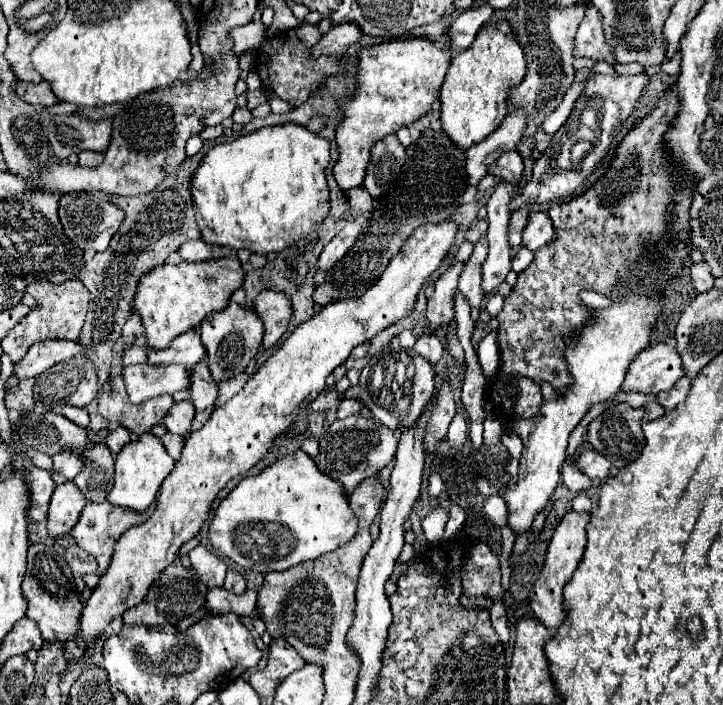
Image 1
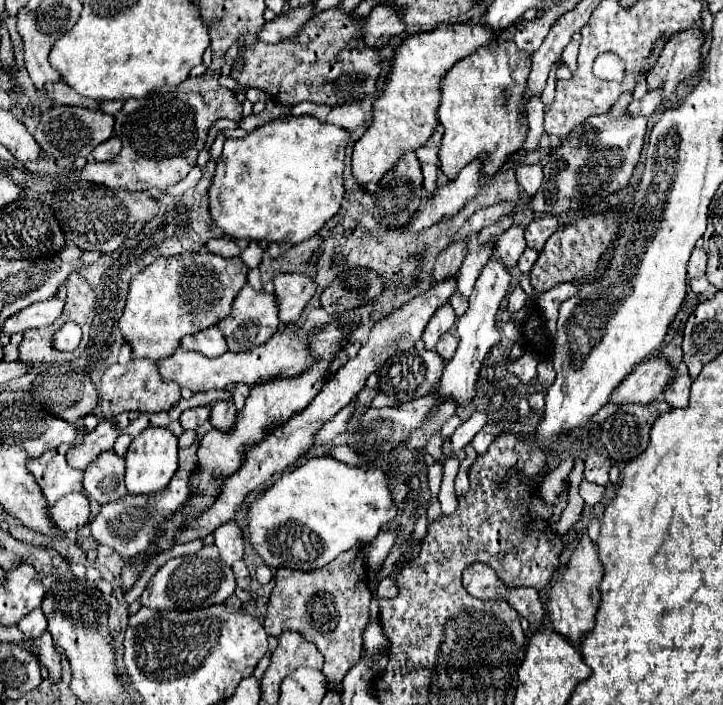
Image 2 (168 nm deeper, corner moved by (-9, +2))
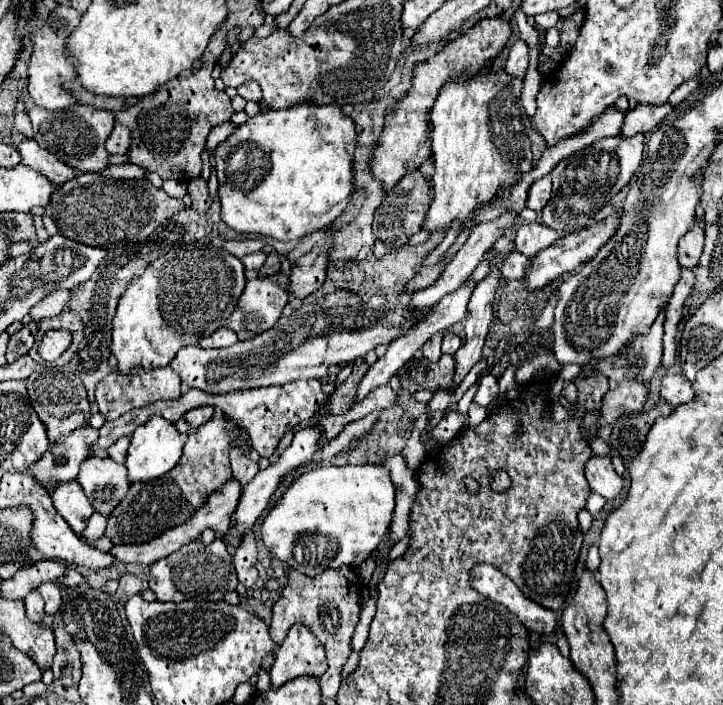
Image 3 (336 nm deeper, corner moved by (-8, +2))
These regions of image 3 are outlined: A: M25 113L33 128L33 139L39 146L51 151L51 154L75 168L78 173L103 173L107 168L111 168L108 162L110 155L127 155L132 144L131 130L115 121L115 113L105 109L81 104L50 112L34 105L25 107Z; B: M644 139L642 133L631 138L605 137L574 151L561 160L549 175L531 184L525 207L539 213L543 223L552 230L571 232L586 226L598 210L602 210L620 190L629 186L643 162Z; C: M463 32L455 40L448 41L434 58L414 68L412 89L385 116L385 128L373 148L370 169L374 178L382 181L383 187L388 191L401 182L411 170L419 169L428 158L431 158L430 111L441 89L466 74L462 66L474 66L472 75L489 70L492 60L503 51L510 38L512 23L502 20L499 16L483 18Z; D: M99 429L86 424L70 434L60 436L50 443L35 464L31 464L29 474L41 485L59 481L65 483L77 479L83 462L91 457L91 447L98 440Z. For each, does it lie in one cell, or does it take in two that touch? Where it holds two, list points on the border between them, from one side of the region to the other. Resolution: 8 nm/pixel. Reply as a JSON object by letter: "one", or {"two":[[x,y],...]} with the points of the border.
{"A":{"two":[[115,121],[105,141],[106,148],[111,154]]},"B":{"two":[[550,174],[552,182],[550,197],[541,214]]},"C":"one","D":"one"}

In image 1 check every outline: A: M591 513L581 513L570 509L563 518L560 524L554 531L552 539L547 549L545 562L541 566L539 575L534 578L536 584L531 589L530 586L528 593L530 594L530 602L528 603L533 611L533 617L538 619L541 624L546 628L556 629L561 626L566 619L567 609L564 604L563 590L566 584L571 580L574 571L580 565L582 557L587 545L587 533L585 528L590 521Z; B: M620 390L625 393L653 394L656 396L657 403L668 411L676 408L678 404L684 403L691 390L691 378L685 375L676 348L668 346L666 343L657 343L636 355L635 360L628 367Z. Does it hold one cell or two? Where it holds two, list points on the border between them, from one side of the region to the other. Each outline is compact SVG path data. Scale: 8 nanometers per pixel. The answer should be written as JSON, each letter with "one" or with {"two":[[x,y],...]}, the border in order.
{"A":"one","B":{"two":[[684,375],[671,388],[661,391],[656,396]]}}

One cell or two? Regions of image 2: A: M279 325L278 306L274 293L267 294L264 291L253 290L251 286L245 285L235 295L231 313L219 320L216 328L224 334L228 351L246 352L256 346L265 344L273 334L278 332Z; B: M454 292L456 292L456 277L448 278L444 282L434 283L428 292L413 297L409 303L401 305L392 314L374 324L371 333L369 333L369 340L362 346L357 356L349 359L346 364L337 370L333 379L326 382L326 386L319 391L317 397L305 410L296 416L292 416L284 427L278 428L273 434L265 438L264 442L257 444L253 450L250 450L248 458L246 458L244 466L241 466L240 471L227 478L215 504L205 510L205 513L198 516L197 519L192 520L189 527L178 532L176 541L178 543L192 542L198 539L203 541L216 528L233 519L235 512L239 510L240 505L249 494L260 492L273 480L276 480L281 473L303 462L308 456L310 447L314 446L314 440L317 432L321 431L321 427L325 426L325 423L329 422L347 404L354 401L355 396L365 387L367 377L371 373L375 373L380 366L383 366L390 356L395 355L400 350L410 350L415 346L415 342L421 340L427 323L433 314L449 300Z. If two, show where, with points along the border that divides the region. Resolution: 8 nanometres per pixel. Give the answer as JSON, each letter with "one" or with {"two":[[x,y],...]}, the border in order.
{"A":"one","B":"one"}

